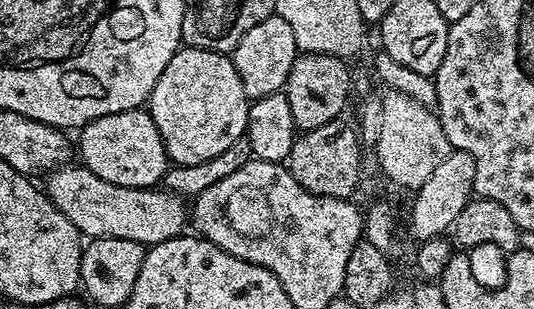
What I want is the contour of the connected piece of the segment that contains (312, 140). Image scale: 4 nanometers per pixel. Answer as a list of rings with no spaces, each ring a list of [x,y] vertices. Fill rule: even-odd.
[[[338,119],[323,123],[323,127],[304,130],[291,147],[287,168],[295,183],[308,193],[316,197],[349,199],[363,178],[362,150],[363,141],[358,130],[354,126],[352,129],[345,119]]]

